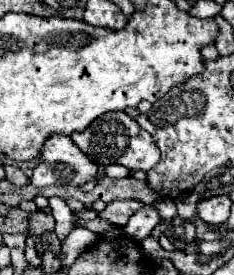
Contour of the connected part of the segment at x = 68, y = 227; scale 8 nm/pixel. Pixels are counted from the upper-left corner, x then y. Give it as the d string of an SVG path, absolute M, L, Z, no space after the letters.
M50 198L50 208L52 208L52 216L56 220L56 236L63 242L66 236L76 228L76 220L78 216L68 208L68 204L62 198Z

